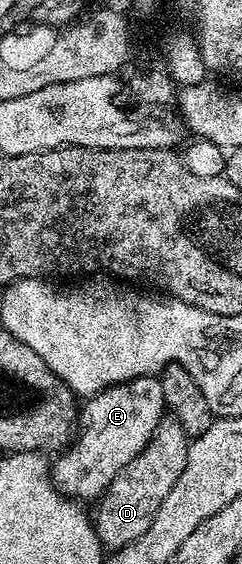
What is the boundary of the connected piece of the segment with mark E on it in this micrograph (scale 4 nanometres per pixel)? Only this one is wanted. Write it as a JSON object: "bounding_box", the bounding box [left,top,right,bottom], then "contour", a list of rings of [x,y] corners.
{"bounding_box":[49,374,166,500],"contour":[[[153,374],[141,375],[123,383],[114,383],[110,387],[105,387],[103,391],[99,391],[98,394],[89,396],[81,404],[78,428],[72,442],[53,460],[49,473],[50,482],[67,499],[97,500],[109,489],[110,482],[148,445],[165,411],[166,402],[162,381]]]}

